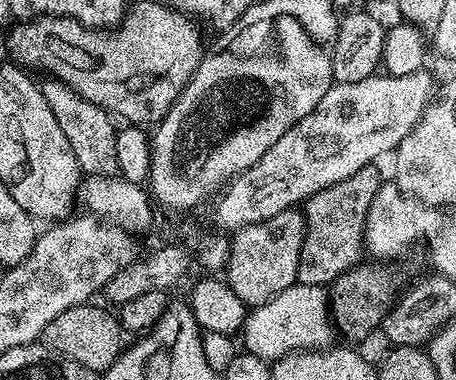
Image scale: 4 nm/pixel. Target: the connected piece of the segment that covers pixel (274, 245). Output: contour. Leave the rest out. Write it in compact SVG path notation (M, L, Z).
M300 209L284 210L271 216L266 222L244 226L232 235L229 243L229 258L223 269L224 281L229 283L231 292L243 300L247 308L262 306L271 301L279 292L291 288L297 282L299 272L299 252L303 248L305 239L305 215Z

